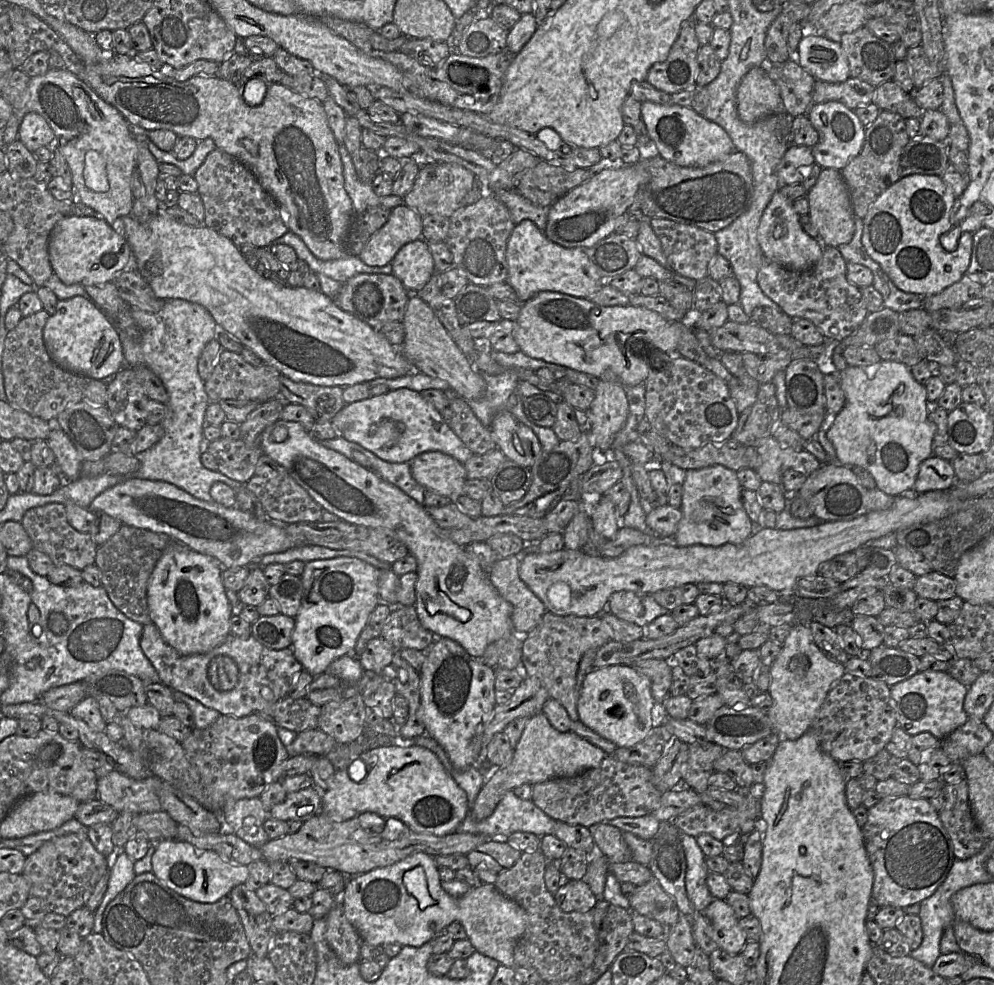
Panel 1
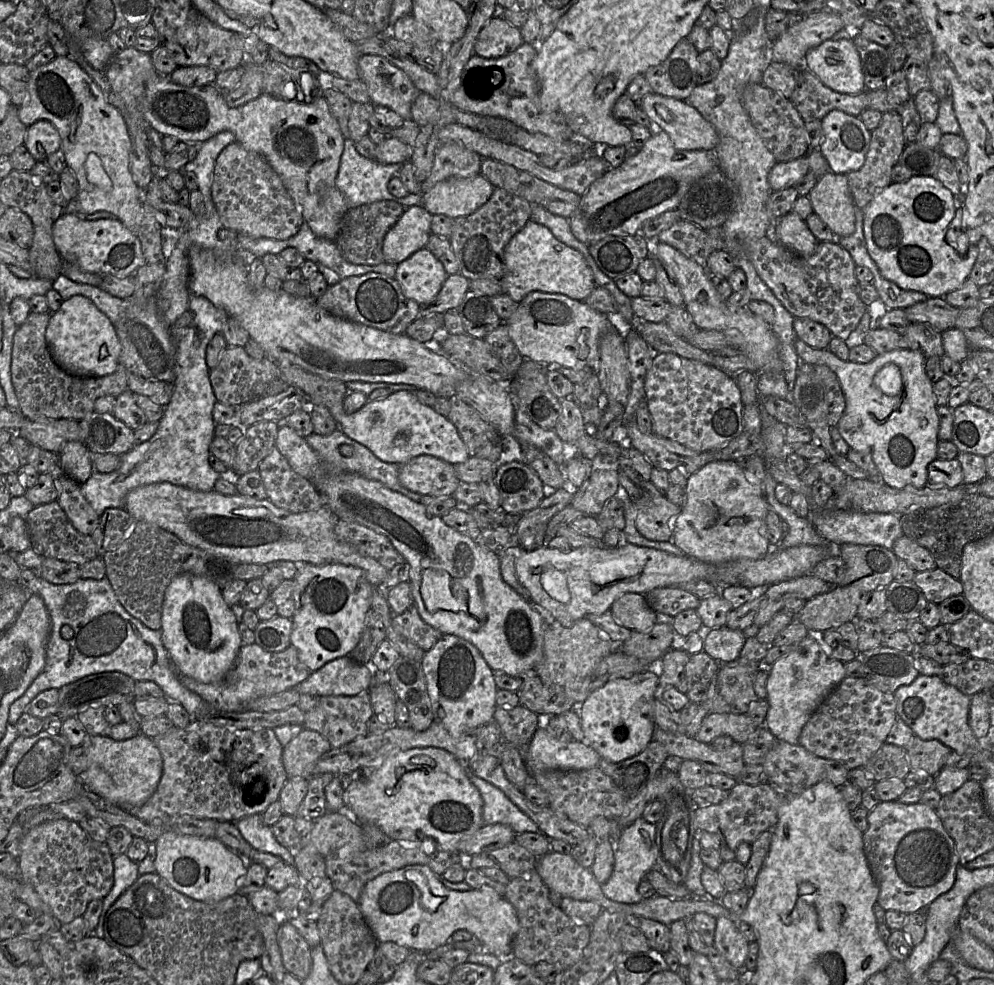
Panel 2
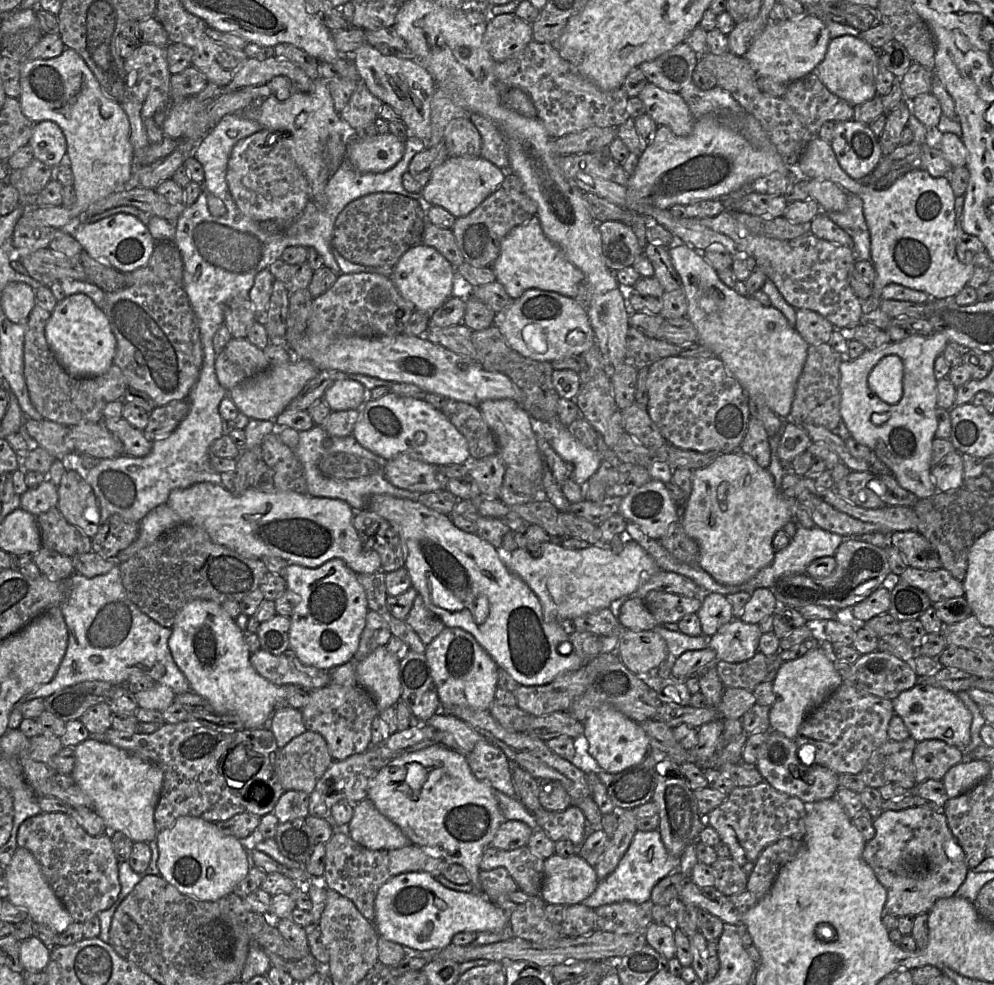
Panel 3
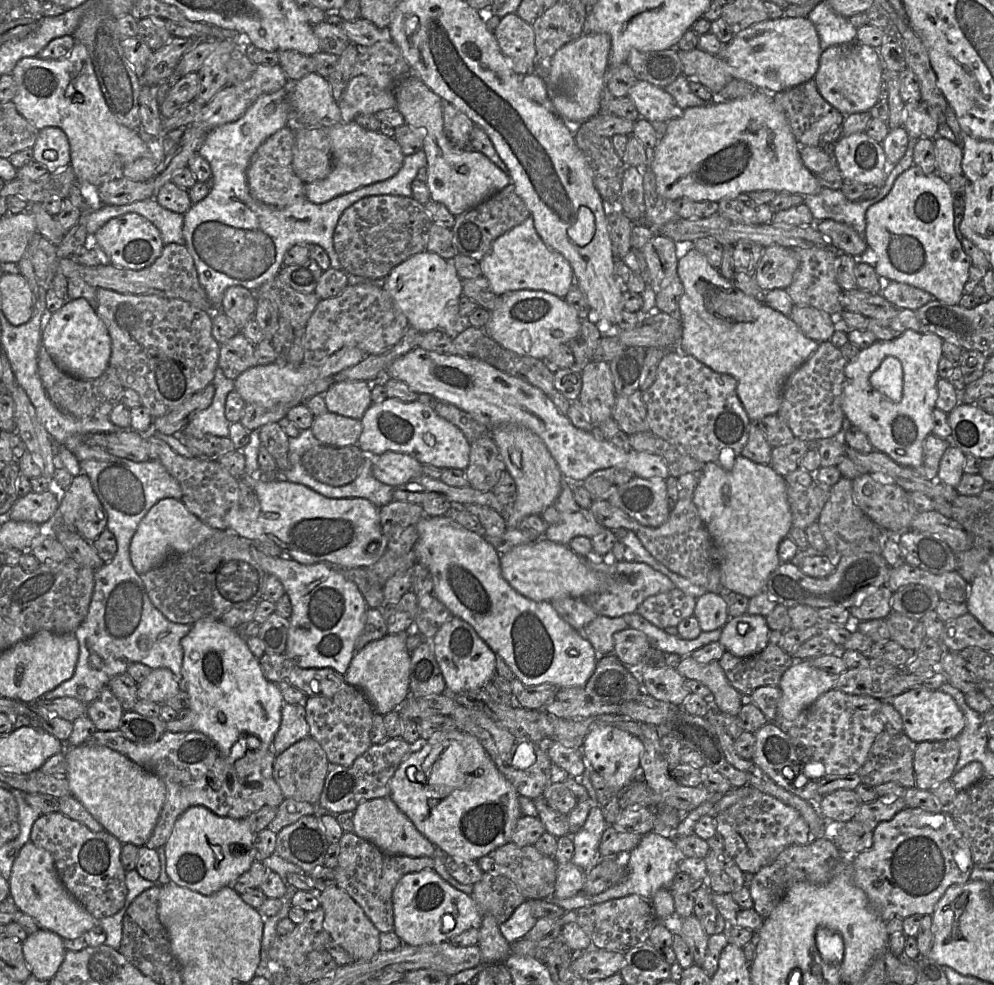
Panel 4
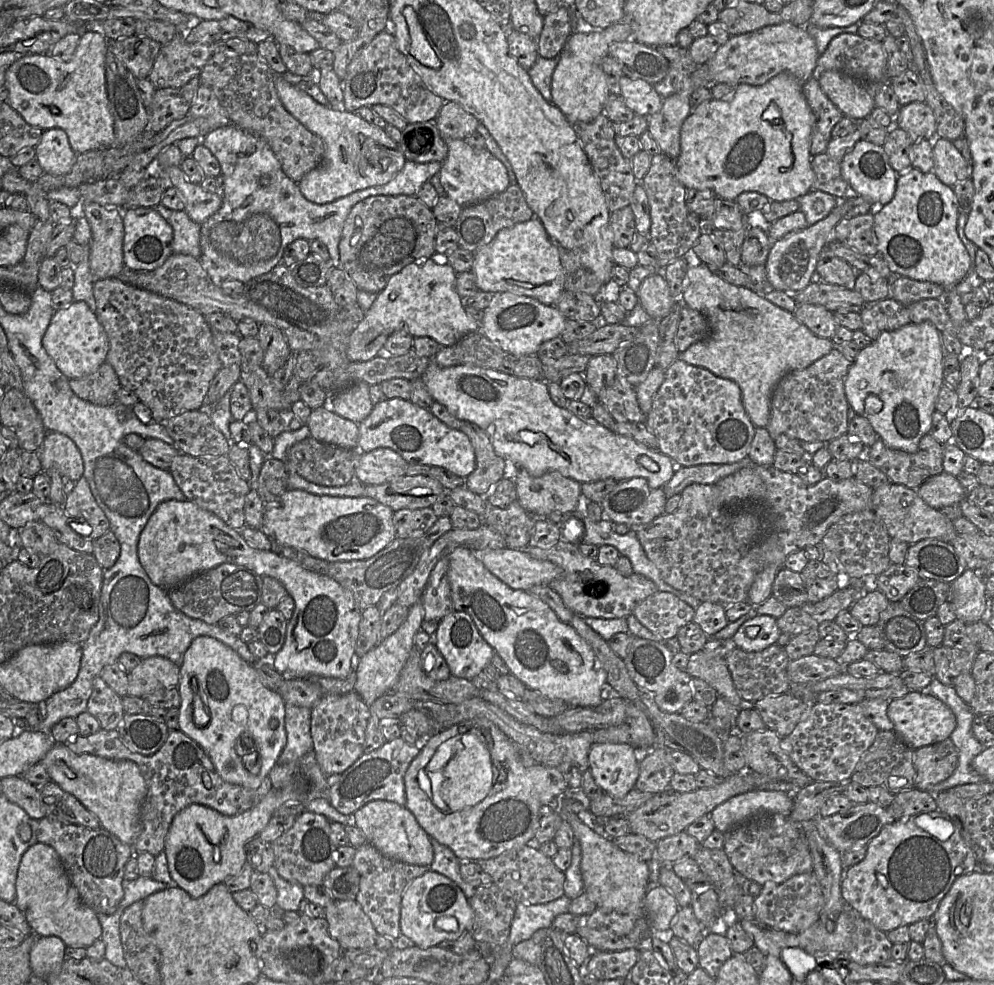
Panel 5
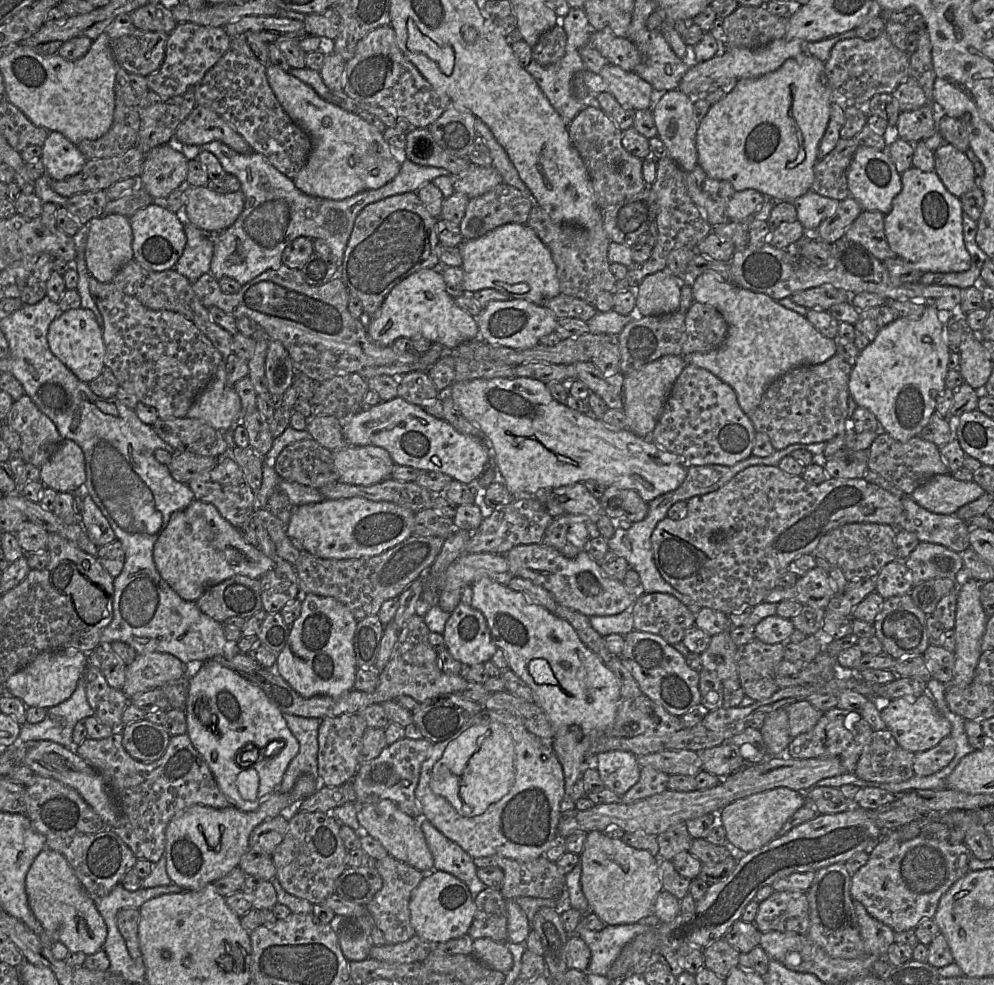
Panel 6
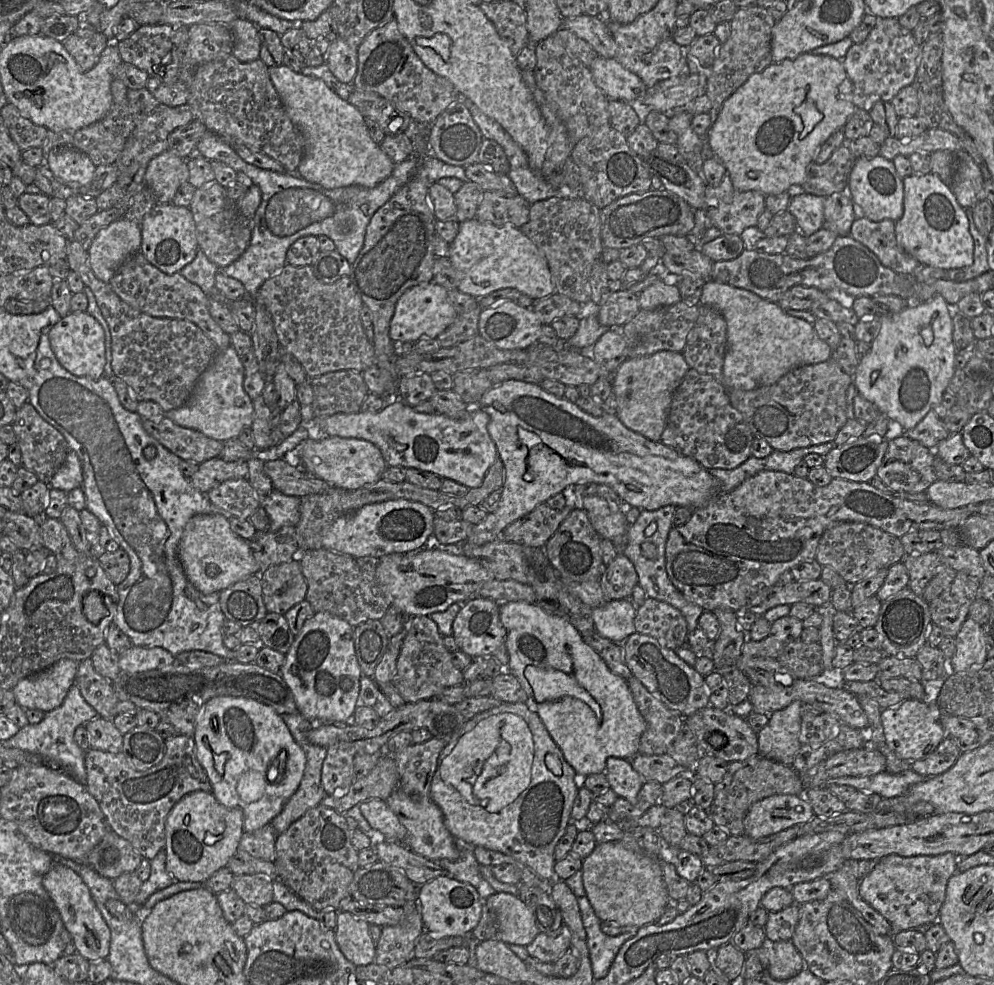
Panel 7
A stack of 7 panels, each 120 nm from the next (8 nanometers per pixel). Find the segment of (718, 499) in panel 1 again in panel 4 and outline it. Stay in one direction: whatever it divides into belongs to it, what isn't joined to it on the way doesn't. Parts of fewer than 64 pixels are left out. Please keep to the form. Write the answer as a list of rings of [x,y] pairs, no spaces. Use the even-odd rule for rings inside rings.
[[[725,450],[716,462],[708,462],[698,475],[693,502],[718,550],[721,583],[726,590],[751,598],[767,590],[771,573],[780,565],[778,547],[789,535],[792,526],[791,509],[787,496],[787,483],[771,465],[756,463],[742,454]]]

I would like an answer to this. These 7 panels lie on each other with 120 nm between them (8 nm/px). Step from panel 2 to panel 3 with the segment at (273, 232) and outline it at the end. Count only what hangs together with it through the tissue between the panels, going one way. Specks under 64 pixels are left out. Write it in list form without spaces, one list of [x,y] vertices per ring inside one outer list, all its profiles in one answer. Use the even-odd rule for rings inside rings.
[[[262,129],[233,148],[227,166],[226,181],[239,208],[256,222],[294,221],[311,200],[310,185],[285,146],[288,134]]]

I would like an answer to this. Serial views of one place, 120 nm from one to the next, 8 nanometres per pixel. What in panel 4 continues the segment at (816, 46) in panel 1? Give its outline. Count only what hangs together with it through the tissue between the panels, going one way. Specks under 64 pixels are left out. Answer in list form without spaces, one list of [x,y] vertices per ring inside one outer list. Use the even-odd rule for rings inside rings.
[[[856,41],[822,51],[814,80],[822,97],[843,115],[868,112],[879,101],[883,67],[878,49]]]

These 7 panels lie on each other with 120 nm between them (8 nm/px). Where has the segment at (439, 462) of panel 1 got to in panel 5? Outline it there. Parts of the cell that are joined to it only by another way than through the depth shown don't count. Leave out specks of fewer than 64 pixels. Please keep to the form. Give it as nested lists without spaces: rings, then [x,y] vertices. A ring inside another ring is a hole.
[[[381,447],[361,454],[355,479],[364,485],[381,485],[405,476],[409,463],[390,448]]]

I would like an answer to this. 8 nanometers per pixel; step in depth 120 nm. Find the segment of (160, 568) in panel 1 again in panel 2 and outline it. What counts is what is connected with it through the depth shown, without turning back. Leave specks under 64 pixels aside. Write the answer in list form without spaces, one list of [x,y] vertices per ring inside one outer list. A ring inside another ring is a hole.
[[[182,574],[168,585],[162,607],[162,642],[176,669],[202,683],[221,681],[233,667],[243,646],[238,622],[212,581]]]

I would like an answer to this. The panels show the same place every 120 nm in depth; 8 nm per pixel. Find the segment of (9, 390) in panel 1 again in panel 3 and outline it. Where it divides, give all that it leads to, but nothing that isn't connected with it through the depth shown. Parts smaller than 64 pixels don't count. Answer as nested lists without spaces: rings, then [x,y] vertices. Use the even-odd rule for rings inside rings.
[[[38,303],[32,309],[24,337],[24,378],[32,405],[44,420],[65,426],[81,423],[102,423],[103,410],[109,402],[123,398],[128,386],[121,369],[112,364],[109,370],[96,377],[74,377],[57,361],[46,338],[45,326],[51,313]]]

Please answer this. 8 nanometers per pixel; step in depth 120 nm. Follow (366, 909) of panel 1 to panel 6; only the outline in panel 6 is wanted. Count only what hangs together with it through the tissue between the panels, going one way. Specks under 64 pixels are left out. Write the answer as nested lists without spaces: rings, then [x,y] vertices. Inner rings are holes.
[[[431,870],[423,874],[424,877],[412,892],[409,902],[410,920],[415,935],[430,943],[438,944],[468,933],[476,912],[468,887],[447,872]]]

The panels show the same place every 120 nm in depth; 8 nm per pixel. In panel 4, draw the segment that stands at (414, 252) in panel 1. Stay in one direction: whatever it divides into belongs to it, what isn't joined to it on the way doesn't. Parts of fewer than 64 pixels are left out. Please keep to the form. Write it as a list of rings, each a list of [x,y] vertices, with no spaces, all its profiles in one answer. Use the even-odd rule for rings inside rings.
[[[424,250],[395,266],[386,277],[383,289],[406,316],[409,325],[419,332],[440,330],[454,339],[470,326],[467,319],[459,315],[462,279],[457,275],[451,261],[436,253]]]

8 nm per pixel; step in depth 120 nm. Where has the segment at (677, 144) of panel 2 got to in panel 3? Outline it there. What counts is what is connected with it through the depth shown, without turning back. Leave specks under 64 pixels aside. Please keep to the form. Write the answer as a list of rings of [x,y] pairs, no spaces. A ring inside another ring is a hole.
[[[648,83],[638,98],[658,126],[667,126],[675,135],[688,136],[696,121],[688,104],[677,92],[669,92]]]

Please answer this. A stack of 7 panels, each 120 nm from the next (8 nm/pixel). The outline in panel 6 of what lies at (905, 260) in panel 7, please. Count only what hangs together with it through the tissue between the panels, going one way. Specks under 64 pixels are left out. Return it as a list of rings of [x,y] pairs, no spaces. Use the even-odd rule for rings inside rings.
[[[862,211],[846,230],[844,238],[861,245],[880,261],[897,257],[885,236],[884,216],[879,211]]]

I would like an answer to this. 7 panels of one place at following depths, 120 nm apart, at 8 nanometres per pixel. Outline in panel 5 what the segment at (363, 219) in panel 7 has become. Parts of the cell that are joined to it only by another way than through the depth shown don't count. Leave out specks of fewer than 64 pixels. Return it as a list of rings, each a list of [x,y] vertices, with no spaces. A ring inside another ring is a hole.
[[[231,123],[212,130],[201,139],[201,143],[217,158],[221,166],[221,175],[224,178],[221,207],[200,224],[201,255],[199,261],[217,287],[228,279],[240,280],[245,284],[257,276],[268,273],[275,266],[283,263],[285,248],[298,238],[323,242],[328,248],[332,266],[340,268],[339,242],[344,223],[353,206],[368,197],[378,195],[416,196],[423,184],[428,182],[434,174],[439,173],[442,163],[416,163],[406,160],[402,170],[384,185],[356,191],[331,203],[316,204],[307,200],[301,193],[298,184],[285,174],[280,161],[263,138]]]

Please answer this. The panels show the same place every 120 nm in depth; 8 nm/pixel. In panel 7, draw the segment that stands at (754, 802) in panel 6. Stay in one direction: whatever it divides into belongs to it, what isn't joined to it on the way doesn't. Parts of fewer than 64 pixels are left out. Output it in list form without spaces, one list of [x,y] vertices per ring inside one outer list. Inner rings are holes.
[[[772,795],[754,803],[744,820],[745,836],[761,839],[792,826],[801,825],[815,816],[804,796]]]

